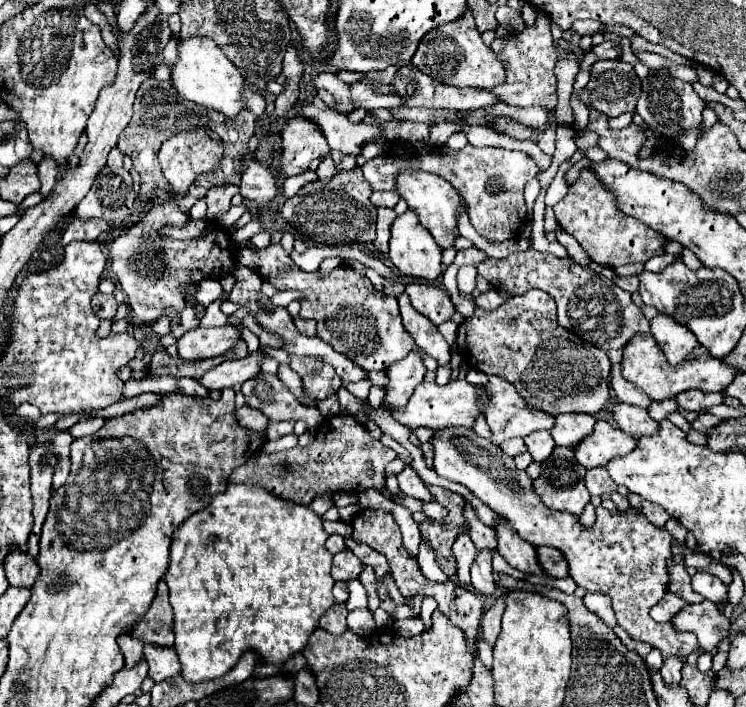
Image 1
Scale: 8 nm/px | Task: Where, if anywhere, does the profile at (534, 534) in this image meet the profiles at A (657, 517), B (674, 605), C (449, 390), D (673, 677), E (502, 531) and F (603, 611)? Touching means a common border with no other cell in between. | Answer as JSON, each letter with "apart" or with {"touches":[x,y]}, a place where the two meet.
{"A":{"touches":[643,514]},"B":{"touches":[653,605]},"C":{"touches":[454,426]},"D":{"touches":[675,656]},"E":{"touches":[515,531]},"F":{"touches":[610,602]}}

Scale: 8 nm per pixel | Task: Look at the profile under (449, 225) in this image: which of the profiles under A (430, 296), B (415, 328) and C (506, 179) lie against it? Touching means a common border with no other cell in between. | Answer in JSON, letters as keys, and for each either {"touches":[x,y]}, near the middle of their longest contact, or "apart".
{"A":"apart","B":"apart","C":{"touches":[429,172]}}

